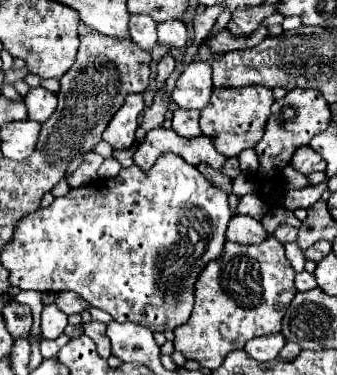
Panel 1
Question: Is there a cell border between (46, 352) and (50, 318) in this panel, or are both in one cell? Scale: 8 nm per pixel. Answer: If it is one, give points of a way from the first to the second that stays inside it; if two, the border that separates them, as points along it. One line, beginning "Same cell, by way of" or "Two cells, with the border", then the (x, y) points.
Two cells, with the border (42, 338), (54, 340), (55, 338), (59, 338), (61, 334), (64, 334)

